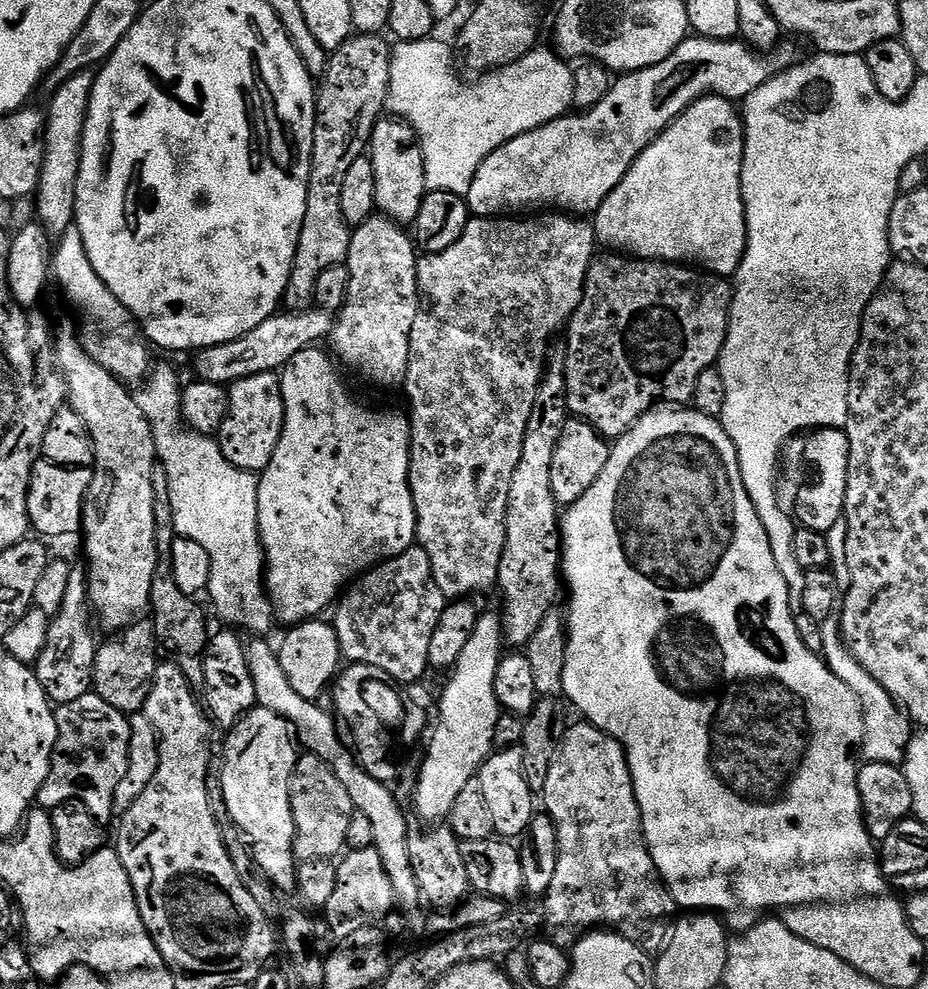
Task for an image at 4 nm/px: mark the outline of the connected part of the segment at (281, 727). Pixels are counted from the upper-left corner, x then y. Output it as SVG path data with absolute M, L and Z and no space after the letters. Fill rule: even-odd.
M257 706L241 716L235 728L227 733L224 757L220 760L220 791L229 816L240 835L250 845L253 858L265 878L281 893L296 892L296 869L298 861L292 851L292 811L290 810L290 778L296 769L298 748L288 723L270 709Z

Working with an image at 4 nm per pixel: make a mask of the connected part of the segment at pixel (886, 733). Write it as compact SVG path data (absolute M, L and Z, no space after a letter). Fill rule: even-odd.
M829 618L823 621L822 625L823 645L825 646L822 655L824 663L834 675L842 678L842 682L846 682L846 686L850 686L850 690L854 690L854 694L860 699L860 707L863 709L863 759L870 764L882 762L883 764L903 765L910 735L908 717L886 694L886 690L882 690L882 686L878 682L874 682L874 678L870 678L870 674L860 665L858 658L854 658L854 654L846 646L844 635L840 633L839 619Z

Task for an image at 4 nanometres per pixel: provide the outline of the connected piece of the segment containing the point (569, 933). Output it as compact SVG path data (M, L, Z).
M579 722L559 741L552 757L550 774L542 799L546 814L554 822L558 834L558 870L554 882L542 898L543 931L547 939L568 950L582 936L593 930L607 930L620 936L629 945L637 944L644 952L659 953L668 942L674 923L674 905L668 885L654 866L644 840L642 809L636 800L634 774L628 768L628 757L617 740L600 732L587 722Z

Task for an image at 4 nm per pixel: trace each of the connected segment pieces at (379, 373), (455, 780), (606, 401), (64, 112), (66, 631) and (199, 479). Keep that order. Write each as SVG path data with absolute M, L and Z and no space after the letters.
M373 214L366 222L355 225L346 267L352 276L348 300L335 317L330 337L331 351L345 369L361 372L372 384L380 388L399 389L408 373L410 358L410 330L414 326L416 311L420 305L418 290L418 249L413 237L389 216Z
M485 611L478 618L478 626L474 626L474 634L470 642L462 650L462 658L458 658L456 667L451 673L452 681L448 690L440 700L440 721L436 729L427 737L428 749L424 752L424 761L420 764L420 781L416 784L416 812L424 820L447 821L450 810L458 794L466 786L466 782L477 779L480 765L488 759L493 751L493 731L500 721L502 709L496 697L496 679L502 659L500 647L505 647L504 626L499 615Z
M624 254L604 255L593 260L584 283L582 302L566 325L568 352L566 351L564 364L564 381L569 413L575 419L586 421L605 440L615 442L657 406L684 406L693 399L695 388L703 372L711 369L719 361L720 353L724 351L724 343L728 337L728 309L732 307L732 294L727 279L705 274L692 266L665 264L663 260L638 260Z
M91 71L74 74L55 87L56 93L46 107L44 162L34 193L34 216L52 238L62 235L67 228L71 229L76 219L76 187L82 158L82 134L95 81L95 75Z
M73 567L70 587L66 590L66 602L62 602L58 614L51 617L46 644L42 646L42 654L34 665L42 690L46 690L49 700L56 706L78 702L78 698L93 691L92 675L98 639L96 640L95 634L92 633L94 612L90 607L89 581L90 577L83 567Z
M159 364L149 371L146 383L139 389L141 392L135 393L135 398L146 422L150 422L156 459L170 482L170 506L174 510L176 534L206 549L212 567L206 596L212 599L212 608L224 623L221 625L236 630L245 628L256 638L267 637L267 632L277 627L278 621L272 611L272 601L266 595L264 547L260 544L258 526L257 477L226 462L213 437L198 434L184 423L180 413L184 398L182 383L170 365Z

